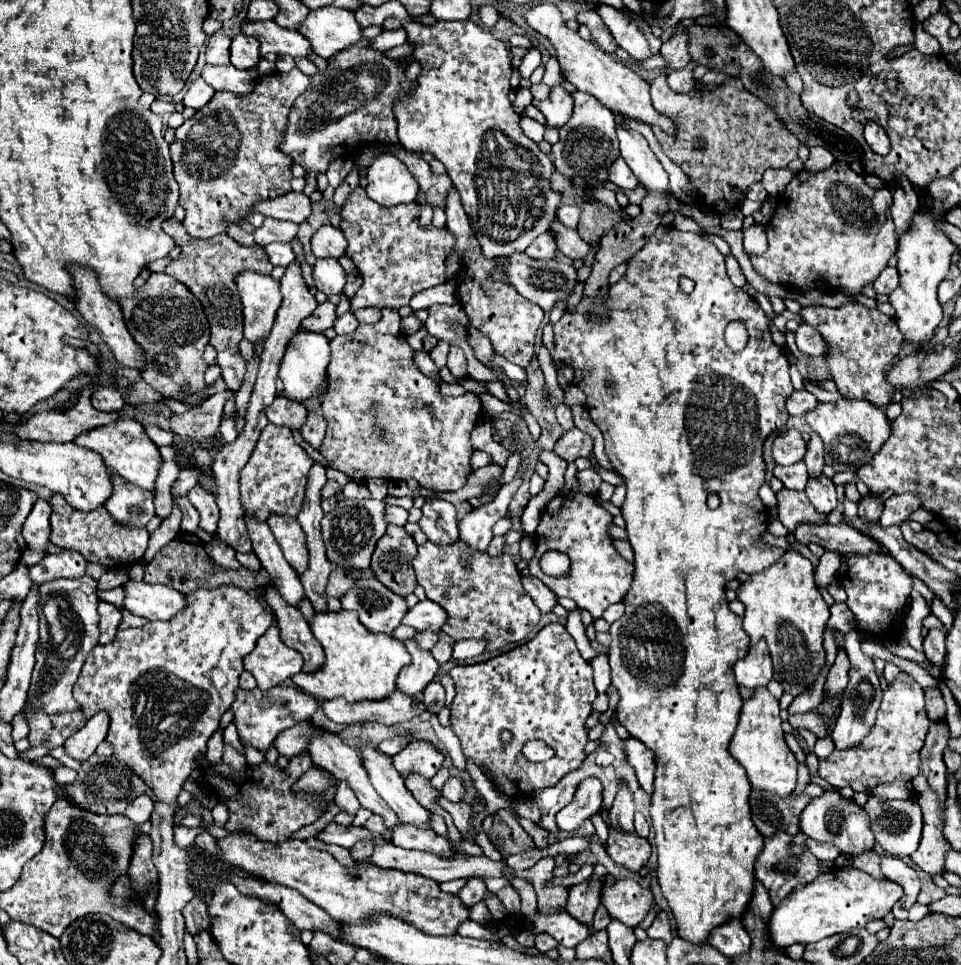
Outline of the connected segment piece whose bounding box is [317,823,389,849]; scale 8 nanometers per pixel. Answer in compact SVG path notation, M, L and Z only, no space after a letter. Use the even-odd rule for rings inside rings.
M329 823L319 835L317 835L321 841L325 843L335 843L335 845L341 845L345 849L351 849L355 843L359 841L371 841L375 847L383 847L387 845L389 841L385 841L383 835L379 833L373 833L369 829L361 829L357 825L351 825L351 827L341 827L337 823Z

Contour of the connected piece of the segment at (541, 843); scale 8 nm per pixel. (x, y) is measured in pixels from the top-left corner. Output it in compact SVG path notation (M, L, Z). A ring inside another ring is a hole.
M519 817L519 823L523 829L533 838L536 847L543 848L548 846L548 834L541 829L536 823L529 819Z

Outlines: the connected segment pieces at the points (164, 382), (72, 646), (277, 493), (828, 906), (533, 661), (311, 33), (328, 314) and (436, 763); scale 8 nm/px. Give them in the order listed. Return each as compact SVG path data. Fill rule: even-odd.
M151 273L147 283L137 291L137 297L119 301L123 309L125 323L129 325L129 331L133 333L133 339L149 353L149 365L145 367L145 373L141 375L155 391L159 391L163 397L175 397L175 399L185 399L189 393L195 393L205 385L203 373L207 371L207 365L203 361L203 349L209 343L209 323L203 313L203 307L193 293L179 283L175 277L167 273ZM187 385L189 389L185 393L179 393L179 387Z
M93 577L81 579L53 579L37 585L39 591L39 643L35 653L35 669L27 699L45 709L45 713L61 713L77 709L77 701L71 691L79 677L79 671L85 663L89 651L99 643L99 613L97 613L97 581ZM45 609L55 609L57 619L51 621L45 615Z
M269 423L251 453L249 463L241 469L241 505L247 517L267 521L269 515L291 515L297 517L305 497L307 473L311 469L311 457L301 445L295 443L293 435L285 427Z
M855 867L831 869L815 881L797 887L773 911L773 945L791 947L793 943L817 943L835 933L849 933L865 927L873 919L885 917L891 907L903 897L903 887L889 879L875 879Z
M549 623L531 641L483 663L455 665L449 675L453 677L457 689L457 695L451 703L451 731L459 737L467 761L473 761L477 767L487 769L495 789L503 797L509 797L509 801L517 803L531 799L535 791L555 785L561 777L579 769L585 761L585 745L589 743L589 729L585 727L585 721L593 711L597 691L593 685L593 667L581 657L581 653L577 653L575 641L573 637L569 637L565 625ZM503 729L509 729L513 733L511 743L503 743L499 739L499 733ZM529 739L543 739L549 747L555 749L555 755L543 763L529 761L521 753L523 743Z
M339 7L311 11L299 31L309 39L313 51L325 59L335 51L355 45L363 35L363 27L357 23L355 13Z
M325 301L323 305L319 305L307 319L301 321L301 327L307 331L315 331L315 333L323 333L325 329L333 327L335 321L335 305L331 301Z
M413 741L393 757L393 765L403 777L419 773L425 779L433 779L435 773L441 769L441 763L443 753L427 741Z

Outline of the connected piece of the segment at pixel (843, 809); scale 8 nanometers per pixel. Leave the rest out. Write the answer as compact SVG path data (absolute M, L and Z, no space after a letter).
M825 791L821 797L813 799L801 813L801 831L821 843L831 843L841 855L863 855L873 849L873 833L869 829L869 817L853 801L845 801L839 791Z

